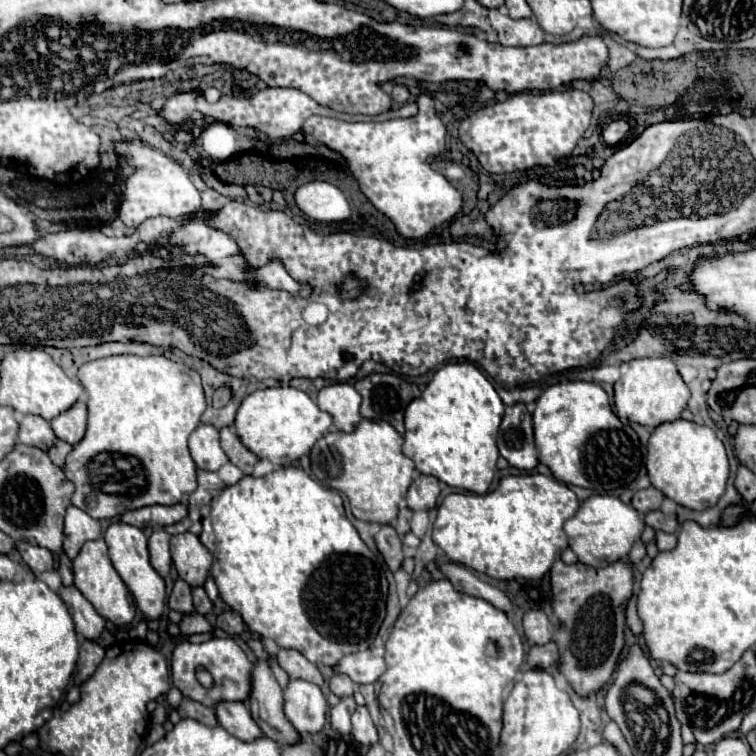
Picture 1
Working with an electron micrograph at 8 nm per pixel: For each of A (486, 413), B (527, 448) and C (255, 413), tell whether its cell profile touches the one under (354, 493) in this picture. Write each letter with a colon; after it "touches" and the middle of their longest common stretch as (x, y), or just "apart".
A: touches (407, 456)
B: apart
C: touches (318, 440)

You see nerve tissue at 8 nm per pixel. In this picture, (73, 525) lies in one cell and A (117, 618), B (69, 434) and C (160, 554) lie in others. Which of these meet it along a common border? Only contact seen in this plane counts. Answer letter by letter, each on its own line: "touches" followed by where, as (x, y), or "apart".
A: touches (83, 544)
B: apart
C: apart

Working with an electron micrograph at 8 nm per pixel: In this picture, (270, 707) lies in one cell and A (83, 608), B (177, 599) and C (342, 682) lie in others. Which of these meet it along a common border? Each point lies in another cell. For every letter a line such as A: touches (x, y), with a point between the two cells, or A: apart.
A: apart
B: apart
C: apart

